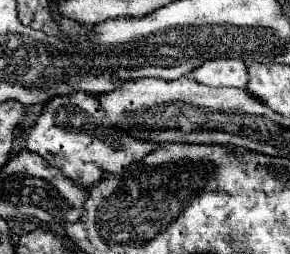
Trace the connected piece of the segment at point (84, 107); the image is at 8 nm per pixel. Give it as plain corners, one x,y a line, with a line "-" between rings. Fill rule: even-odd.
78,92
70,96
56,96
42,104
42,112
30,130
26,148
40,154
50,166
62,170
64,176
68,176
78,186
88,188
102,176
104,170
114,174
124,172
128,164
144,158
148,150
156,150
156,144
136,140
124,132
116,132
104,118
104,112
100,110
94,96

